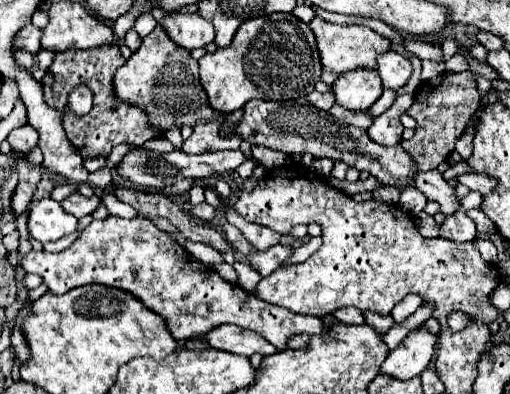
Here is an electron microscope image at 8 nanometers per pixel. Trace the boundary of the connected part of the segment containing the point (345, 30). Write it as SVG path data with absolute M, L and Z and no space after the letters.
M315 17L309 27L313 29L317 37L317 47L321 53L321 63L323 71L337 71L337 73L347 73L353 69L375 69L375 59L379 53L385 53L391 49L391 41L375 33L373 29L365 25L335 25L329 21L323 21L321 17Z

